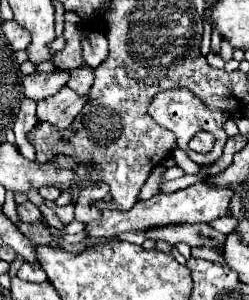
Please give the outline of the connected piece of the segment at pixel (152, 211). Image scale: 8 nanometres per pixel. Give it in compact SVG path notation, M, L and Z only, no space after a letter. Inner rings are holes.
M198 181L198 183L194 183L186 189L180 189L176 193L170 193L170 195L158 193L158 195L150 197L148 201L140 201L126 213L104 209L100 219L96 219L96 223L86 225L86 231L88 231L88 237L110 239L110 237L124 233L124 231L146 231L150 227L170 225L170 223L210 223L218 217L228 215L230 199L232 199L230 187L208 187L206 181Z

